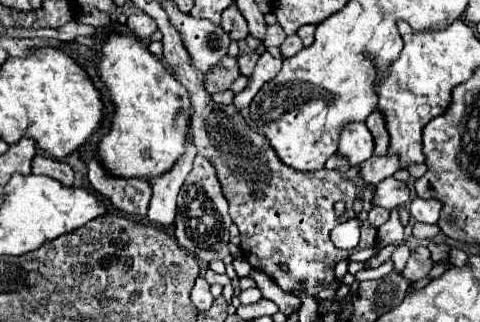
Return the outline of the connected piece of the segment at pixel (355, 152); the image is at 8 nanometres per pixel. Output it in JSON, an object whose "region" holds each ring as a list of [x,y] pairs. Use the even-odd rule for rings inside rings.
{"region":[[[350,122],[342,130],[338,152],[348,156],[350,164],[362,164],[374,154],[374,138],[364,122]]]}

